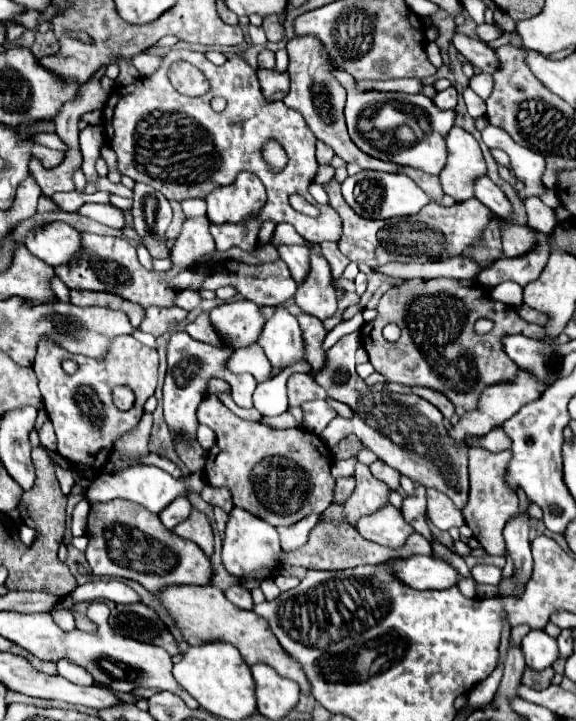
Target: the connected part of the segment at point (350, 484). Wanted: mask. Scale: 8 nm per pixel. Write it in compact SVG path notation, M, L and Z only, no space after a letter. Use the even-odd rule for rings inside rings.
M347 476L347 478L337 478L337 488L335 488L335 496L333 502L339 500L343 502L355 488L355 476Z

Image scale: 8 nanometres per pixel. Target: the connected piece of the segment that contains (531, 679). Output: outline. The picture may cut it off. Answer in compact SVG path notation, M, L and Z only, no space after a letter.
M525 668L525 674L523 674L523 684L533 688L533 690L545 690L551 686L551 678L553 678L555 670L553 668L547 668L543 672L535 672L535 670L529 670Z

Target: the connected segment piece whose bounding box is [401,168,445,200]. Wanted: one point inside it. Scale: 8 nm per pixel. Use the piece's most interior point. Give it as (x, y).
(430, 185)

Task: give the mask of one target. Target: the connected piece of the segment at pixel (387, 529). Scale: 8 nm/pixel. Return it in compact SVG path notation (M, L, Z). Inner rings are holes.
M387 504L385 508L377 510L371 516L365 516L357 524L359 524L357 528L377 528L377 542L395 550L405 546L407 538L415 534L415 530L411 530L411 525L403 522L403 514L399 514L399 510L391 504ZM399 528L401 528L401 542L399 542Z

